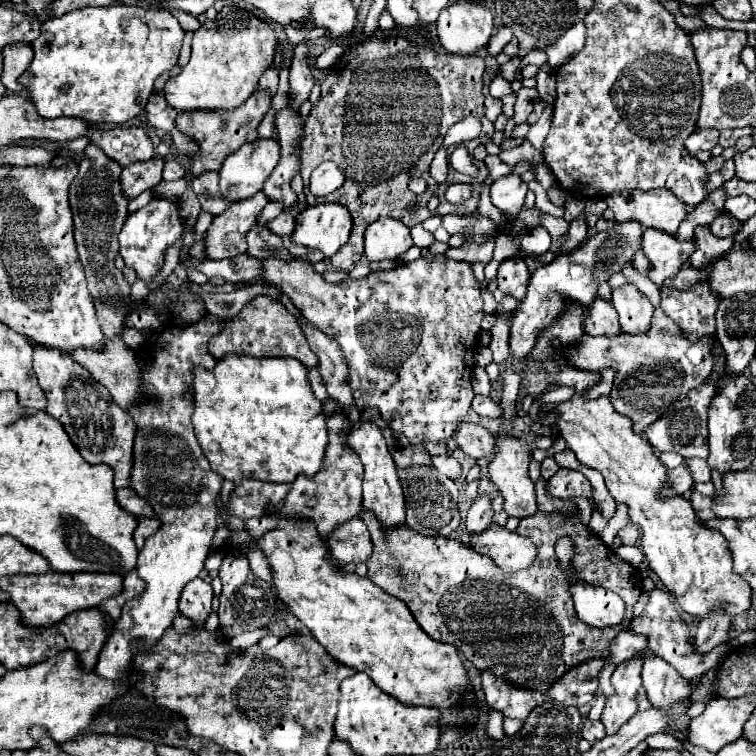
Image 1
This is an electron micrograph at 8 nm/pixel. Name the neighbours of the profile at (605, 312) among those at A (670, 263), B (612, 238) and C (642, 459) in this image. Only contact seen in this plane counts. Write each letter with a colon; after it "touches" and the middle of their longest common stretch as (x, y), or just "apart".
A: apart
B: touches (592, 301)
C: touches (583, 319)

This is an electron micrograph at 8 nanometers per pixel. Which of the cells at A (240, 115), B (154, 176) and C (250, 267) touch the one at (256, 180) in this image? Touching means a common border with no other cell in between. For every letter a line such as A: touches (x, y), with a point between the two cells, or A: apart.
A: touches (235, 151)
B: apart
C: apart

